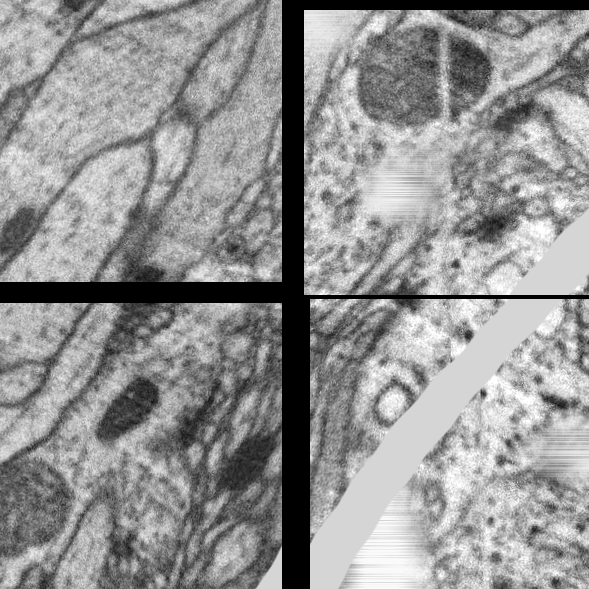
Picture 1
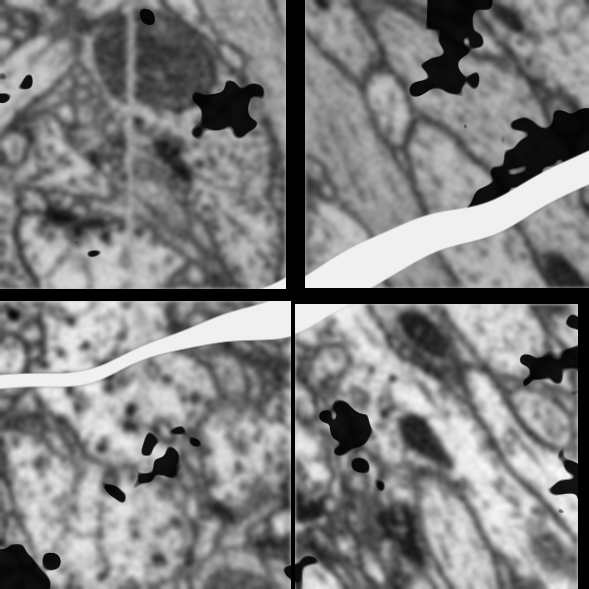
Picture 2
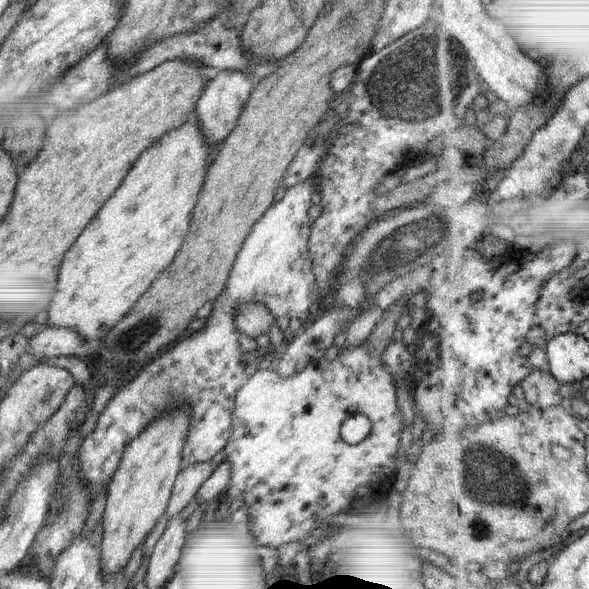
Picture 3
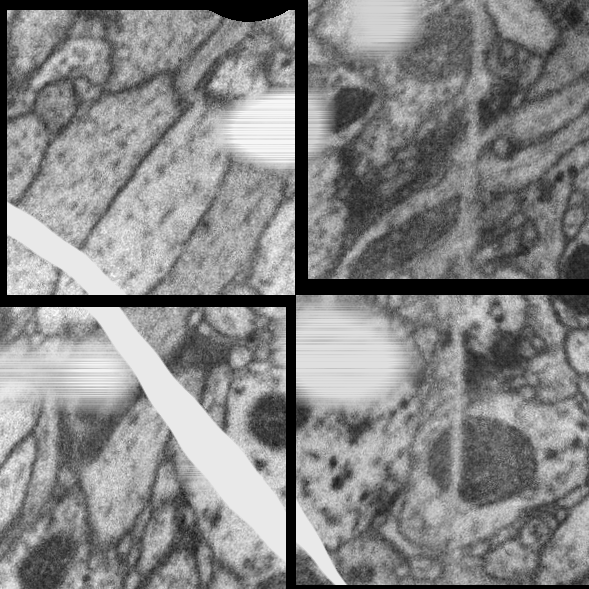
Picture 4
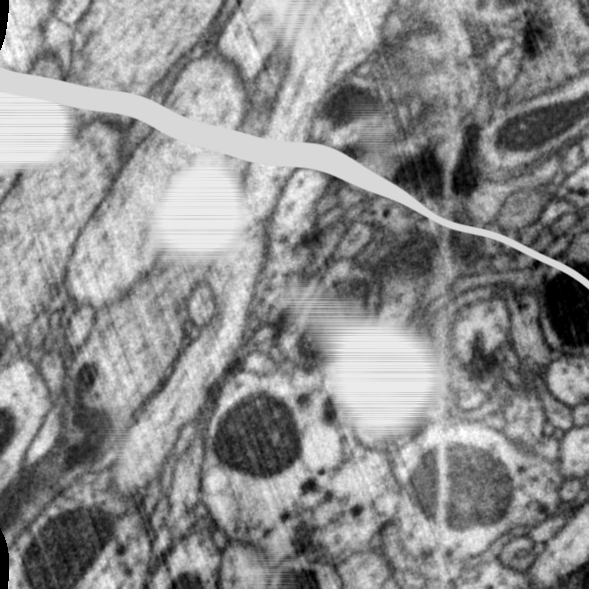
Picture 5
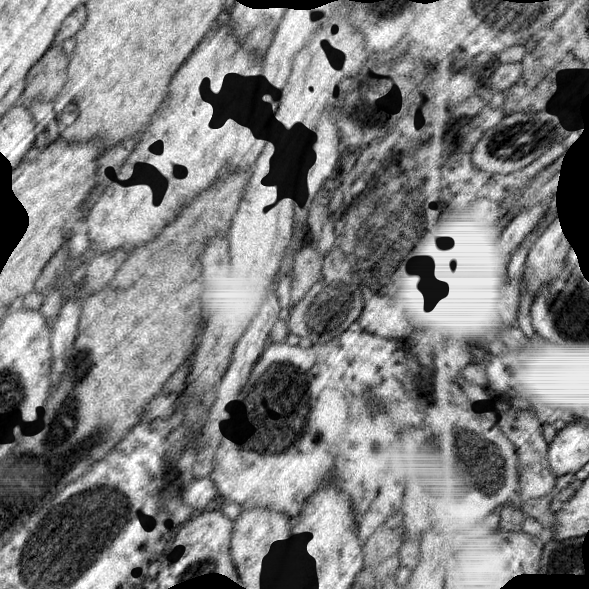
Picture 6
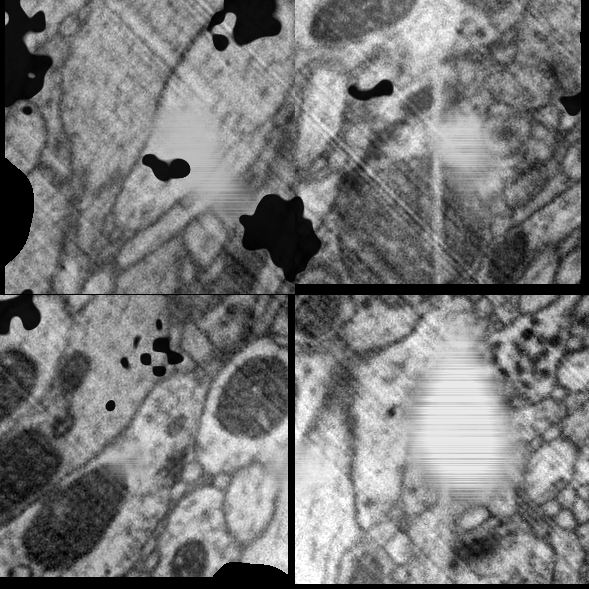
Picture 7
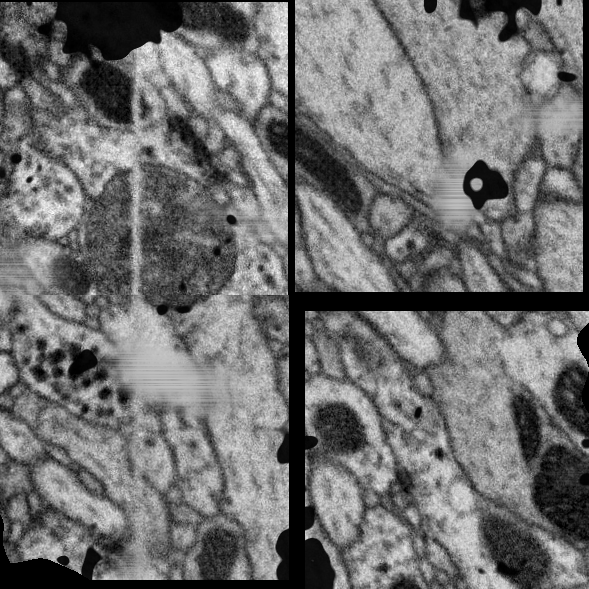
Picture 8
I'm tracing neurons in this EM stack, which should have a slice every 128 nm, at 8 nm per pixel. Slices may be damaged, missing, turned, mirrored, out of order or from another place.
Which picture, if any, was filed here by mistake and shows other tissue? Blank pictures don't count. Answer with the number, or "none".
none

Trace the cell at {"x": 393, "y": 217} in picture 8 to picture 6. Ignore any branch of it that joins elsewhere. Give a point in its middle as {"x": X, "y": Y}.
{"x": 216, "y": 259}

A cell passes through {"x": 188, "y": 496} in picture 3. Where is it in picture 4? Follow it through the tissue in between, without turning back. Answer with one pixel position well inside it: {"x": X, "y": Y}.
{"x": 165, "y": 487}

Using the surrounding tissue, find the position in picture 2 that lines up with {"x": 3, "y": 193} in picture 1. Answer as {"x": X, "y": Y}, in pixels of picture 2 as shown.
{"x": 564, "y": 220}

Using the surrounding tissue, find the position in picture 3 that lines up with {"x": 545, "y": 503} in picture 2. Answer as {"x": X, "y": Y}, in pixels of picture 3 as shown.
{"x": 48, "y": 479}

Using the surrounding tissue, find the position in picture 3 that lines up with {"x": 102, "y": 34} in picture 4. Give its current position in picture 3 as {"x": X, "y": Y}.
{"x": 75, "y": 49}

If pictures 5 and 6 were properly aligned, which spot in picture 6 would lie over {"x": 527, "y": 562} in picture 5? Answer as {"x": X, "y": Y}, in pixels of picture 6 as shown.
{"x": 527, "y": 537}

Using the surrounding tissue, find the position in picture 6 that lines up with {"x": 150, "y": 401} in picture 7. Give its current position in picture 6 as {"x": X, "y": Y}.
{"x": 165, "y": 415}

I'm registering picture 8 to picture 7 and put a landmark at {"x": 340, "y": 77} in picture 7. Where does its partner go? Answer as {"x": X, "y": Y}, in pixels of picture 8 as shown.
{"x": 233, "y": 89}

